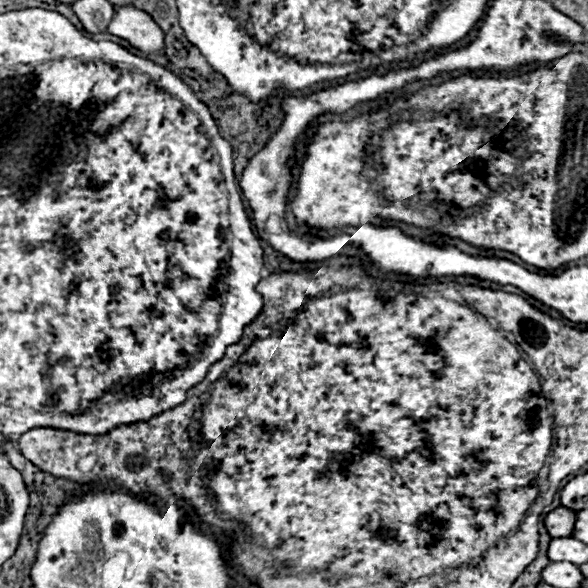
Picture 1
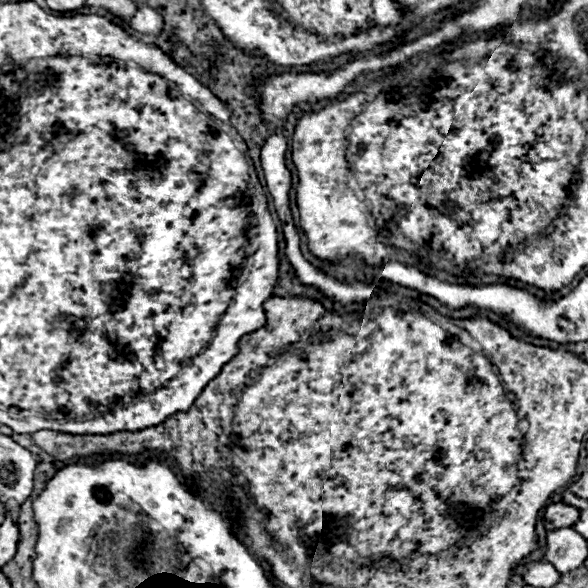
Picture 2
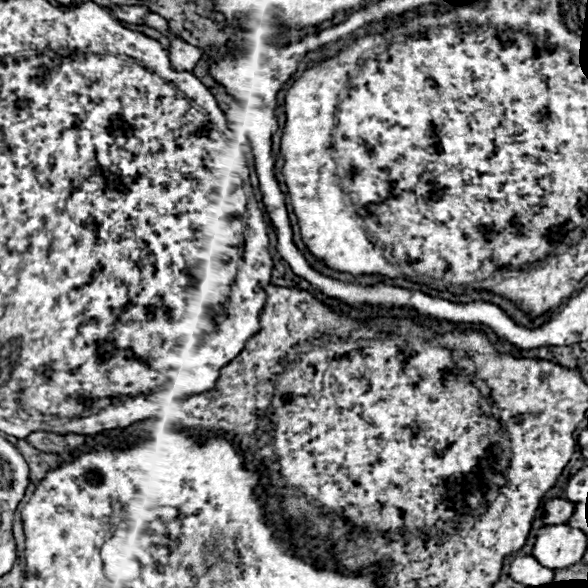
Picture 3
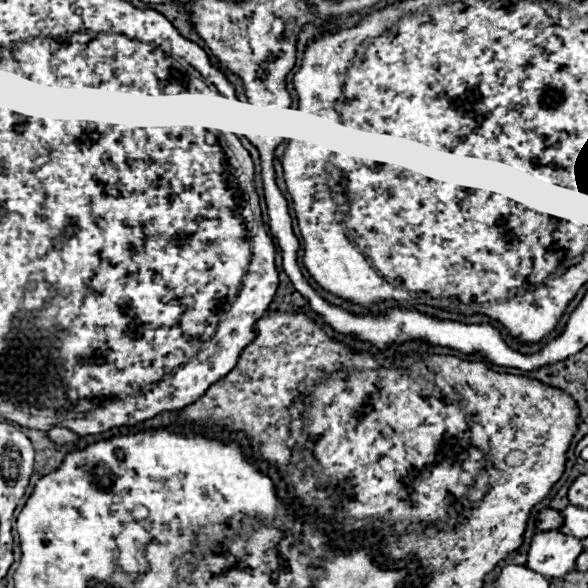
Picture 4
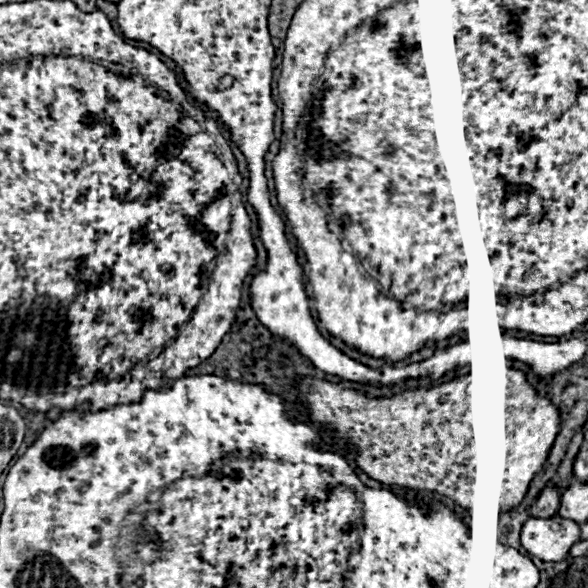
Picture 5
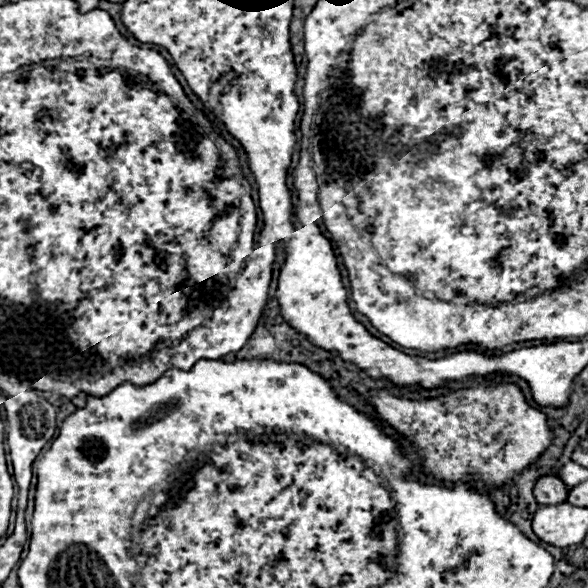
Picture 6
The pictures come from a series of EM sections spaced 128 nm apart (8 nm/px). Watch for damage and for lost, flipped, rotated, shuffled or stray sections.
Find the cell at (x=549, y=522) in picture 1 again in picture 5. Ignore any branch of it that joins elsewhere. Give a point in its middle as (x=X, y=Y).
(x=546, y=505)

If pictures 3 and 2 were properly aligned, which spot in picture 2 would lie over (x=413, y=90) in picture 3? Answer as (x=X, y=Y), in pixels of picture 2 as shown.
(x=413, y=111)

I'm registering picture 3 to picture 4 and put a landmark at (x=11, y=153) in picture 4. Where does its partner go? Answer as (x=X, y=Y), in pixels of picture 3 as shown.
(x=11, y=138)

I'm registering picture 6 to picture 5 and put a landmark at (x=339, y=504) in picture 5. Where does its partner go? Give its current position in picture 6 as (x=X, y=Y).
(x=355, y=510)

